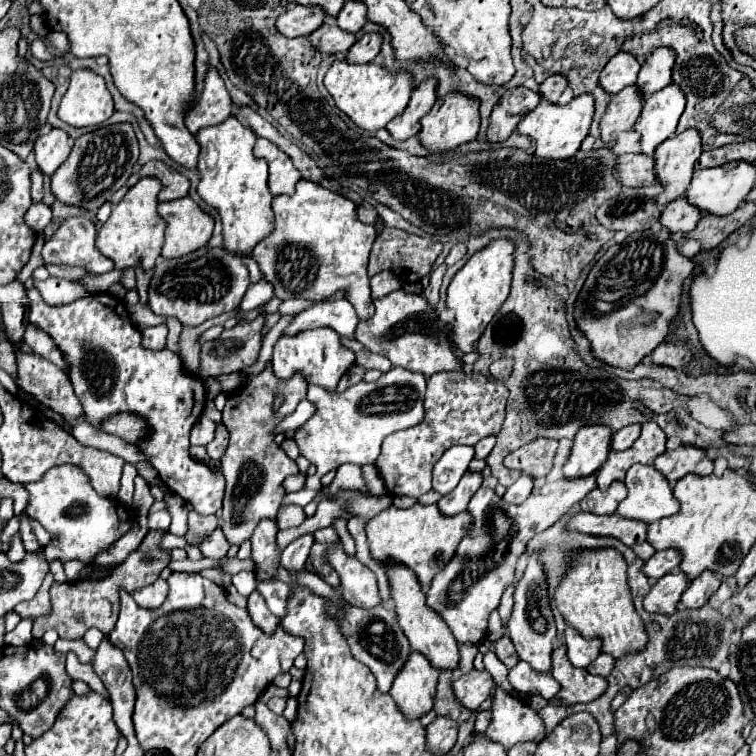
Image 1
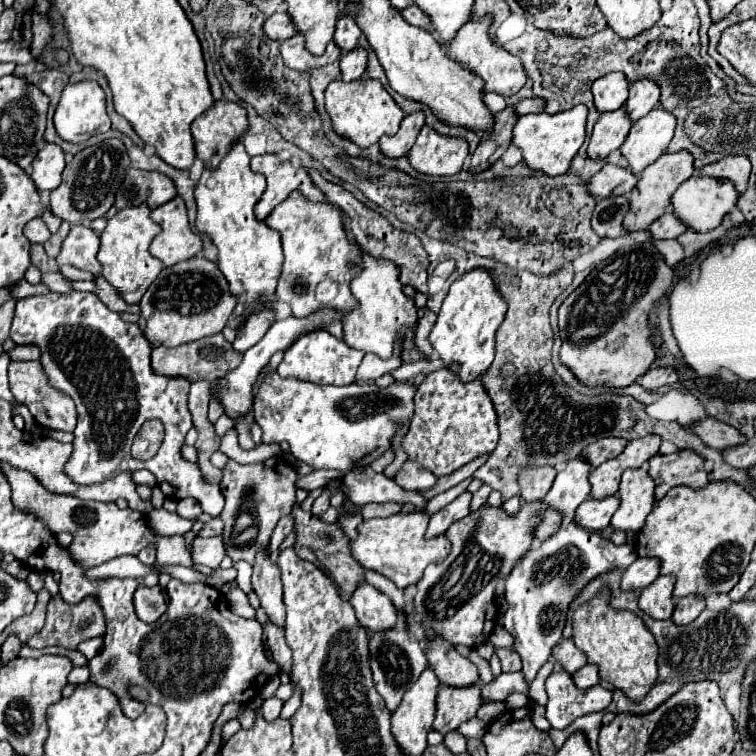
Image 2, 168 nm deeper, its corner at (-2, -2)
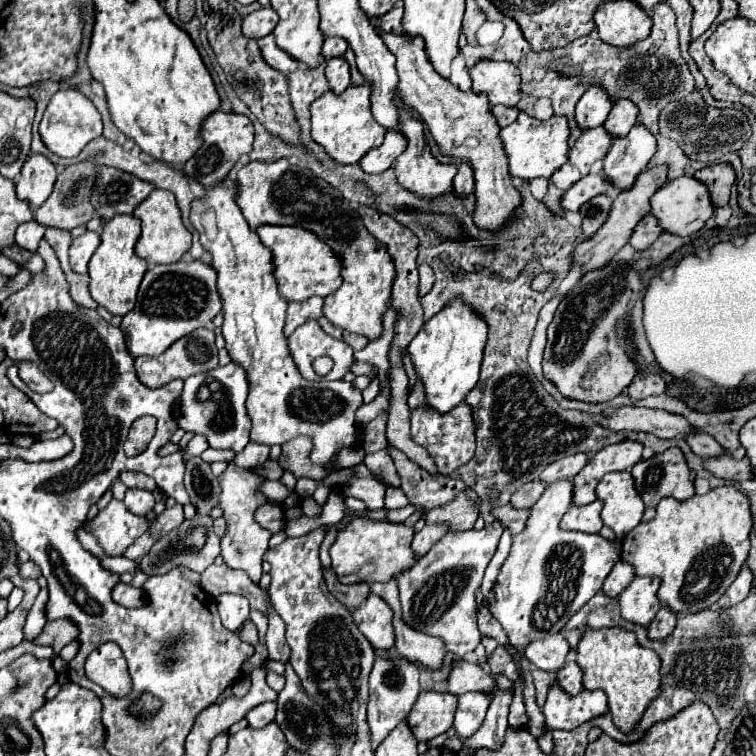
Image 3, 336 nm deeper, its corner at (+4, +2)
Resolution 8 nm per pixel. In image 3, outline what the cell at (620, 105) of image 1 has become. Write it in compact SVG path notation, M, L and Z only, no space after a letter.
M591 127L589 131L583 131L583 135L577 139L573 149L569 151L569 163L575 165L581 175L589 173L589 167L597 161L603 159L613 143L613 135L601 127Z

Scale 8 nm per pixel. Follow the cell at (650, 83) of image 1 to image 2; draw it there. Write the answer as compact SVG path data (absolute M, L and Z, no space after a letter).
M639 81L629 87L629 99L625 101L627 117L635 123L641 117L645 117L651 109L655 109L659 103L659 87L651 81Z

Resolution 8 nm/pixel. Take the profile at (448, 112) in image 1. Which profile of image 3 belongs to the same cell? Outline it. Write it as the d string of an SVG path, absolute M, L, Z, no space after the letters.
M401 113L399 115L399 121L401 121L401 131L407 135L409 139L409 145L407 149L397 157L395 161L395 175L397 175L397 181L409 189L409 191L415 191L417 195L421 197L435 197L435 195L441 195L445 191L451 191L453 189L453 177L457 173L457 167L453 163L449 165L443 165L439 163L433 155L431 155L431 147L427 143L424 135L424 125L419 119L411 119L409 115Z

